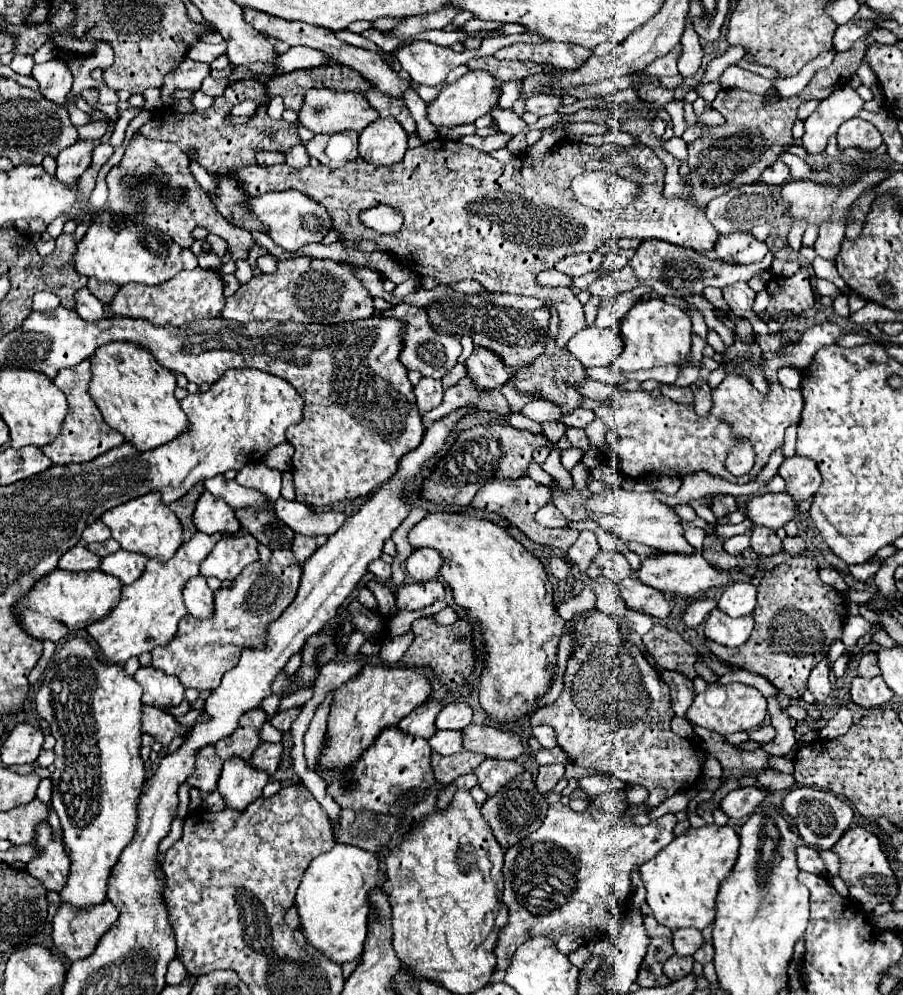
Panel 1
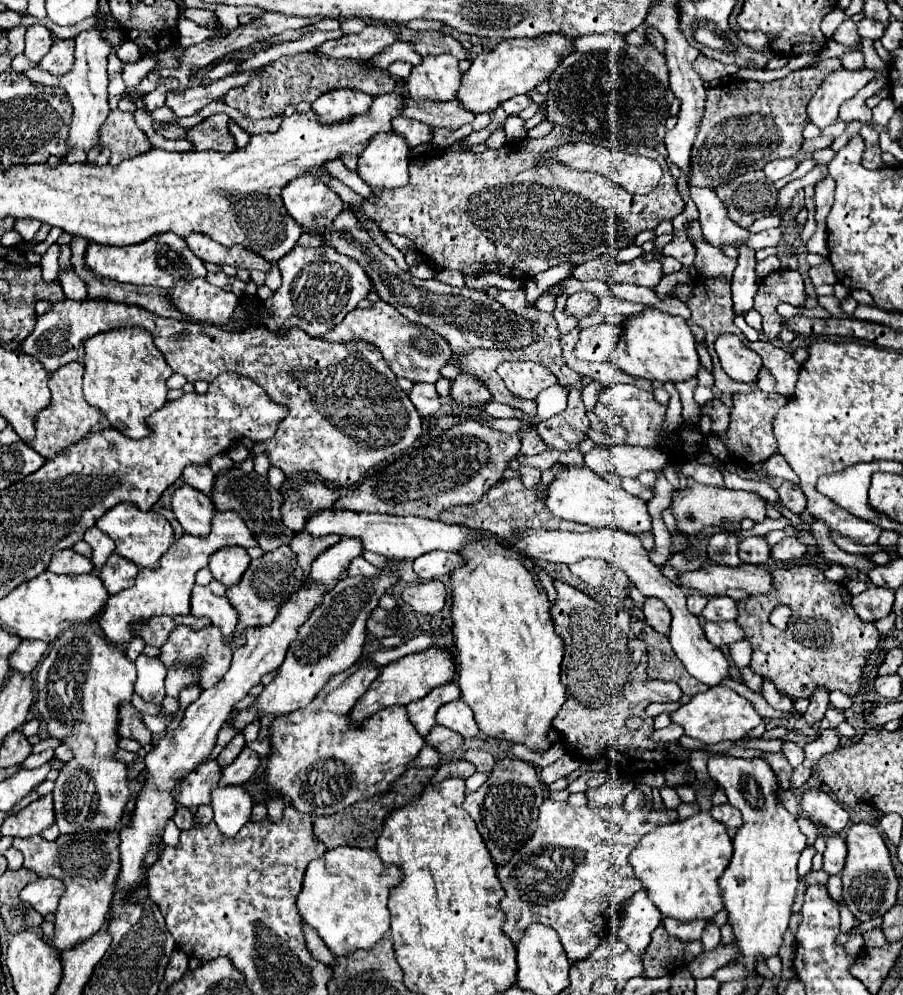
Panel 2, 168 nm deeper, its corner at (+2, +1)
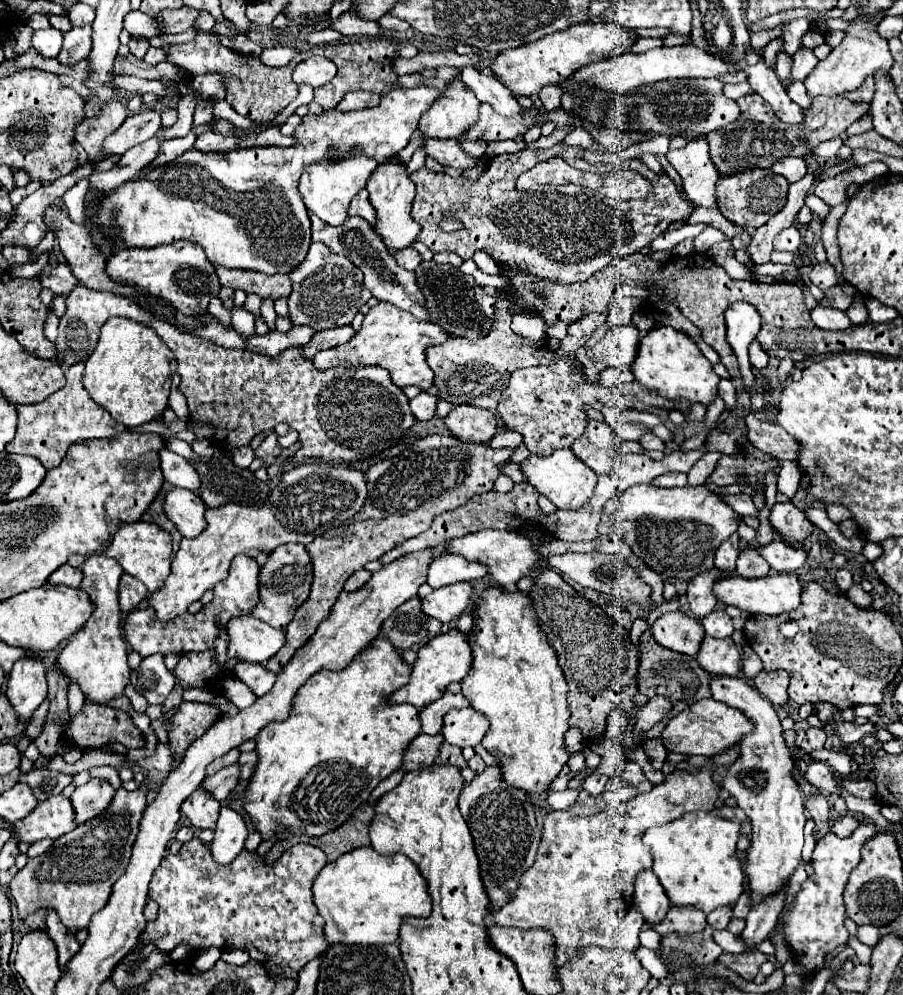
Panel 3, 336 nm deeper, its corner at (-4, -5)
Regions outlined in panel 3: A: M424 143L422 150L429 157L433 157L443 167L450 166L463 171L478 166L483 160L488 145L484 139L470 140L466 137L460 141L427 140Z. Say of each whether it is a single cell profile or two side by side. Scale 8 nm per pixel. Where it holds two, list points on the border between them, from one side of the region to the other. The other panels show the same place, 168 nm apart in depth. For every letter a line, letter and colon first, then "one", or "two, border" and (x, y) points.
A: two, border (460, 141), (460, 145), (469, 154), (474, 154), (481, 160)

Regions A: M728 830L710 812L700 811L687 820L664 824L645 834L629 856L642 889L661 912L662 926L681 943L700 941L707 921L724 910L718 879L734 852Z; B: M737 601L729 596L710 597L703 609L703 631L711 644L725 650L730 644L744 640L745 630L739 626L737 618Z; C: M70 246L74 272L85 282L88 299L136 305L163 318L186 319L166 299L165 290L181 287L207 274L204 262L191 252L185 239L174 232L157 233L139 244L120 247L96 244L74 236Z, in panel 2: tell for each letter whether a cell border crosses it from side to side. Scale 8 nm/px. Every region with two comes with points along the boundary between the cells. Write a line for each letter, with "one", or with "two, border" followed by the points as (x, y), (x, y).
A: two, border (663, 918), (667, 916), (680, 921), (693, 921), (696, 919), (704, 919), (706, 921)
B: two, border (735, 620), (706, 620), (703, 622)
C: two, border (90, 242), (84, 251), (83, 260), (96, 275), (122, 282), (157, 286), (165, 289)

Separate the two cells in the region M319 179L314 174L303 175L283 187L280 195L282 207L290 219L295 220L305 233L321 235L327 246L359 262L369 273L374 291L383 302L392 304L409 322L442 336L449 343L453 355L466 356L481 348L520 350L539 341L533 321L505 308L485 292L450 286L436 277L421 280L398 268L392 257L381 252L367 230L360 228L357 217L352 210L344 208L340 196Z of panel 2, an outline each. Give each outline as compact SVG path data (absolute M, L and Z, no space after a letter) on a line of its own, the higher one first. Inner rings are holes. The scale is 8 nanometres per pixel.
M317 175L297 177L281 190L282 207L290 219L311 235L322 235L344 210L340 196Z
M344 208L337 215L333 226L321 235L327 246L337 252L350 256L359 262L371 278L380 299L392 304L397 311L409 322L428 328L435 335L449 343L453 355L466 356L477 349L520 350L539 341L534 322L523 317L520 313L505 308L495 298L487 296L485 292L471 290L471 288L457 288L445 284L436 277L419 279L409 272L404 272L393 261L392 257L381 252L366 229L360 228L357 217L352 210Z

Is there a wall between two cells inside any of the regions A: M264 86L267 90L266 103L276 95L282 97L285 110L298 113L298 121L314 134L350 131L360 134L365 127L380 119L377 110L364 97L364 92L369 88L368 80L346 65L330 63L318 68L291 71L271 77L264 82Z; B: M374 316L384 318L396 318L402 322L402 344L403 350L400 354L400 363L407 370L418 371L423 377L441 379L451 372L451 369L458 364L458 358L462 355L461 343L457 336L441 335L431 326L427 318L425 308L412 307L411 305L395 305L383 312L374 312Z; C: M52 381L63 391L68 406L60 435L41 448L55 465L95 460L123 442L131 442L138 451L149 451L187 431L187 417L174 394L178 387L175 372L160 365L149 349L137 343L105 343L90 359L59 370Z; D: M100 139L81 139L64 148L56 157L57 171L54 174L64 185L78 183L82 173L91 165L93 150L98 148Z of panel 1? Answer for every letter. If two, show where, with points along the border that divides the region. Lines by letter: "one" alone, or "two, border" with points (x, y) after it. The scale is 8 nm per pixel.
A: two, border (363, 94), (350, 90), (323, 87), (310, 88), (305, 93), (298, 112)
B: one
C: two, border (90, 359), (90, 378), (87, 385), (87, 393), (94, 400), (102, 418), (125, 441)
D: one

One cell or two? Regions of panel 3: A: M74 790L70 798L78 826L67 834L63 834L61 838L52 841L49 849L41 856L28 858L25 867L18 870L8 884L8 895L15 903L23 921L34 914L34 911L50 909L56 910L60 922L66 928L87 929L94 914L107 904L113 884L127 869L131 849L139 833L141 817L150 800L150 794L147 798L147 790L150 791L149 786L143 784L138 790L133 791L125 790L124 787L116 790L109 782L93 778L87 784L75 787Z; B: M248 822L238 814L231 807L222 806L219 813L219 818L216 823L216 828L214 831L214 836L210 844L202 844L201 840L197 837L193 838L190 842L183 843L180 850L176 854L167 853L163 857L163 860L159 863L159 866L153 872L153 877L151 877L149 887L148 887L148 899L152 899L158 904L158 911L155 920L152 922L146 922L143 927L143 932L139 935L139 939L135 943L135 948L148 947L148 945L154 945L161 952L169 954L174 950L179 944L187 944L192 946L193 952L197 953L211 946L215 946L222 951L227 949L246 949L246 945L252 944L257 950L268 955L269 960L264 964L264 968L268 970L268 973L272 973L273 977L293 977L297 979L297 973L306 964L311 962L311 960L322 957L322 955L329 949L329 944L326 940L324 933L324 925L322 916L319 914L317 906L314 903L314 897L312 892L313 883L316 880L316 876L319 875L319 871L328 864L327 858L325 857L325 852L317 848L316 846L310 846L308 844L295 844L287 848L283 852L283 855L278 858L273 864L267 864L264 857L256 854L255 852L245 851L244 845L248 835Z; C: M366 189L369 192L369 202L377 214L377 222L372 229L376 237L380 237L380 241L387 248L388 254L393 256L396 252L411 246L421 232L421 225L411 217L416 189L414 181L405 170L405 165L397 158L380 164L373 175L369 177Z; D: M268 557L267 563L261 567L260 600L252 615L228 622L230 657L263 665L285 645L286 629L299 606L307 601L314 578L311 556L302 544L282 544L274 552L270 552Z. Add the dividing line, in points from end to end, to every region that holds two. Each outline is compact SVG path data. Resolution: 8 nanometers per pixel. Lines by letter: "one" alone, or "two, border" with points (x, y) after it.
A: two, border (116, 790), (109, 803), (98, 814), (82, 821), (78, 825)
B: two, border (208, 844), (210, 855), (220, 864), (229, 864), (244, 850)
C: one
D: two, border (251, 615), (262, 619), (272, 627), (285, 631)

